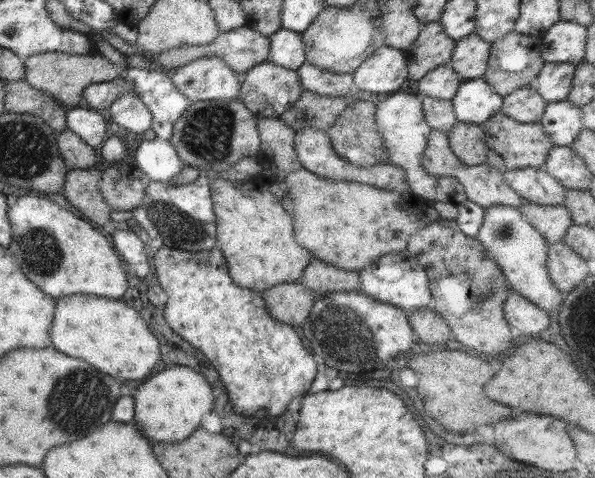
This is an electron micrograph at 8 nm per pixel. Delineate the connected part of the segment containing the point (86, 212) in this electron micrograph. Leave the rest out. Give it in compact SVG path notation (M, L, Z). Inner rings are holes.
M98 168L68 171L60 198L61 202L76 208L87 220L97 224L105 224L112 211L99 192L101 173Z

